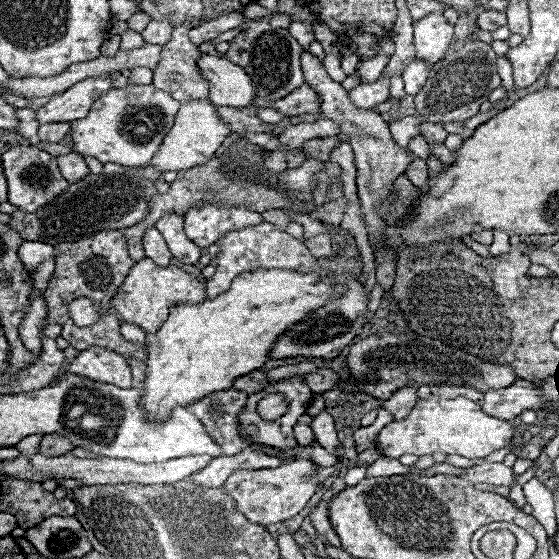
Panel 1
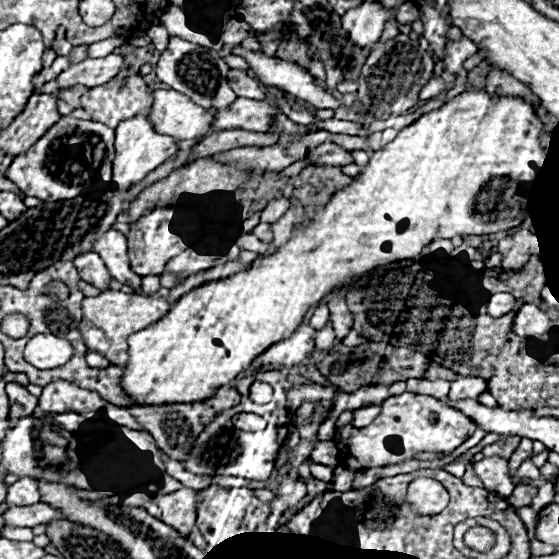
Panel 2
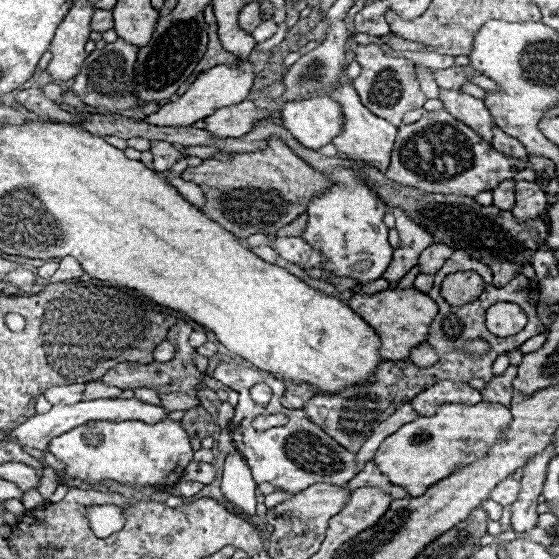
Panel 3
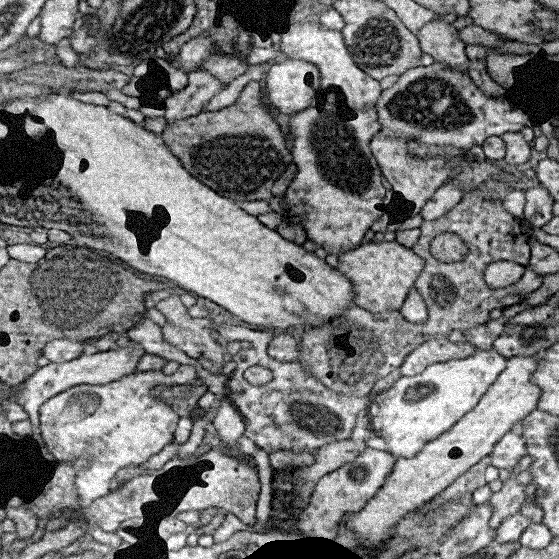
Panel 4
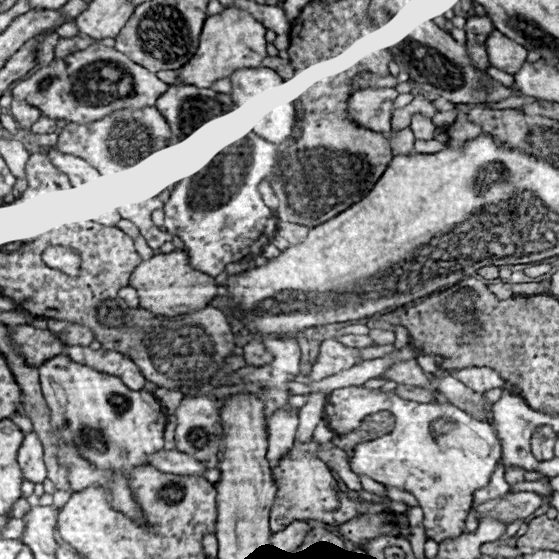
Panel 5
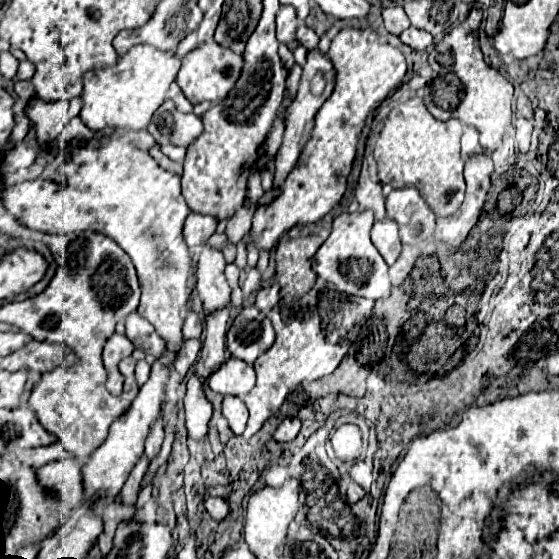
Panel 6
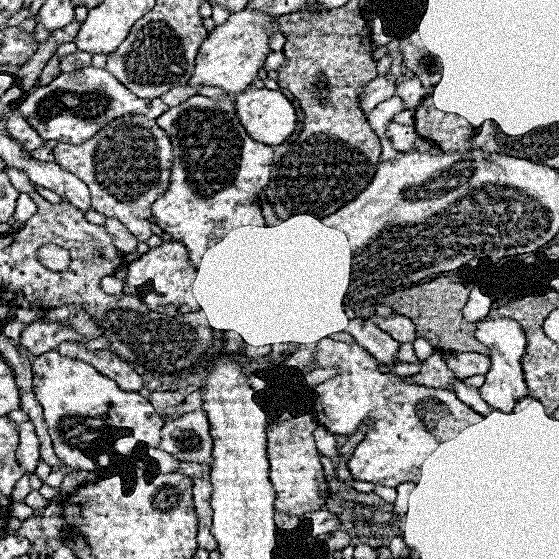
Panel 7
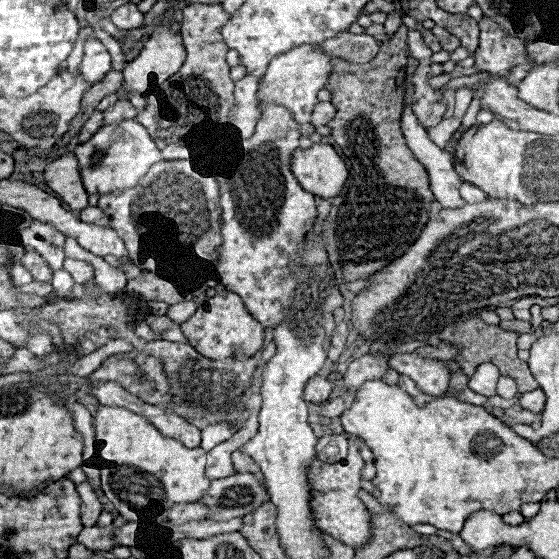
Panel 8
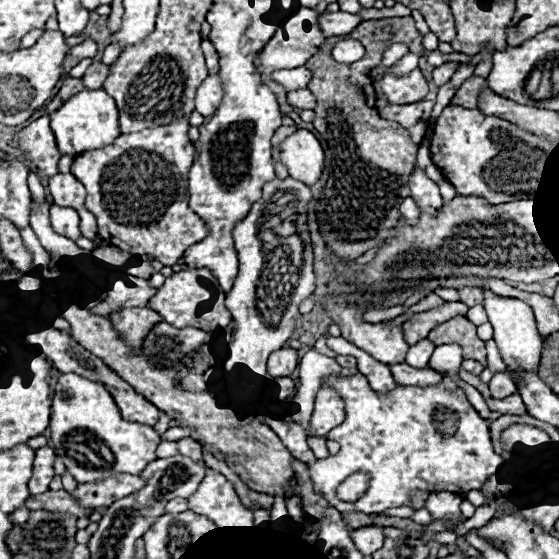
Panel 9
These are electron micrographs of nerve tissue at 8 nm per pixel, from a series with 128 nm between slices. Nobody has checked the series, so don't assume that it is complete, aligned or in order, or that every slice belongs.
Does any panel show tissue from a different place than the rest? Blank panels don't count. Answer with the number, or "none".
6

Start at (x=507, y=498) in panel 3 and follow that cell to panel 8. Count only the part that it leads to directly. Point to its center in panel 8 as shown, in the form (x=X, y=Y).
(x=91, y=508)

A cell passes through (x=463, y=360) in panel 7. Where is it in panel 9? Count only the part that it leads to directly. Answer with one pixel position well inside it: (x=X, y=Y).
(x=502, y=385)

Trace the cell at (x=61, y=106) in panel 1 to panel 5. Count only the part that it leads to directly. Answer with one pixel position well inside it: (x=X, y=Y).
(x=110, y=8)

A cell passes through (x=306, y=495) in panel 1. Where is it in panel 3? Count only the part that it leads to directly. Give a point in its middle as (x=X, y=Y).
(x=299, y=526)

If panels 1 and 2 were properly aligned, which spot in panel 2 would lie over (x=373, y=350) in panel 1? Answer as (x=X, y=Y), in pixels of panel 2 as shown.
(x=334, y=358)

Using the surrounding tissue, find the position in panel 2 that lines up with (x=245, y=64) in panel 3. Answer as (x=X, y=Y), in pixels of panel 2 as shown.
(x=263, y=58)

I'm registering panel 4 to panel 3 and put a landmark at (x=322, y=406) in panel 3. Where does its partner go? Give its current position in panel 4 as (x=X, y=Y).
(x=314, y=364)

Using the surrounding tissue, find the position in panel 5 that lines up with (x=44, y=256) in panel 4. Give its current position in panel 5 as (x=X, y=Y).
(x=500, y=286)

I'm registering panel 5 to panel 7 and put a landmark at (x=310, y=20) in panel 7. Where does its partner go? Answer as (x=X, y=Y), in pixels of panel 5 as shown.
(x=320, y=10)

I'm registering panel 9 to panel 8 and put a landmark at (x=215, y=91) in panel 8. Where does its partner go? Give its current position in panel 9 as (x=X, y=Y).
(x=188, y=66)

